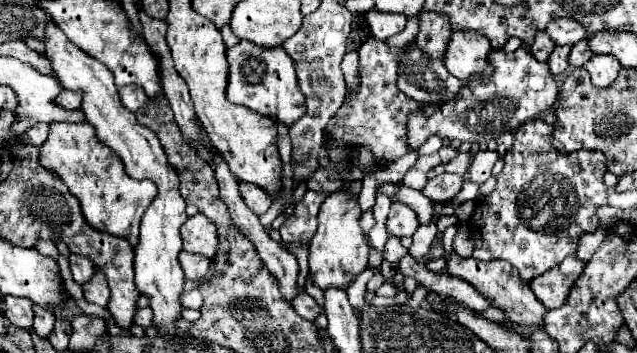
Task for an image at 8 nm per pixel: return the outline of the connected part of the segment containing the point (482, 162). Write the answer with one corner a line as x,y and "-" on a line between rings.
489,149
487,151
479,151
475,155
471,167
469,167
469,173
471,173
473,183
483,185
491,177
491,171
493,171
493,165
495,165
497,159
499,159
497,151
489,151

